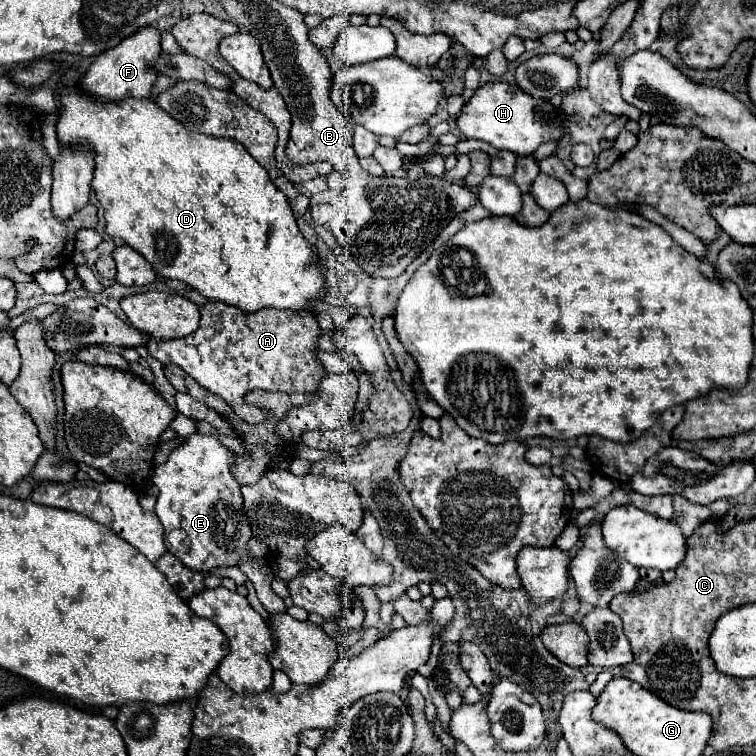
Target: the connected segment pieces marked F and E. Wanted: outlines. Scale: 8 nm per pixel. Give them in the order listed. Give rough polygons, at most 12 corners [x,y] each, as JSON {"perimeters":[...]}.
{"perimeters":[[[146,26],[98,54],[82,86],[92,96],[148,98],[162,38]],[[194,432],[150,478],[168,552],[248,560],[232,454]]]}

